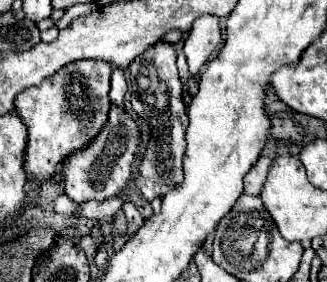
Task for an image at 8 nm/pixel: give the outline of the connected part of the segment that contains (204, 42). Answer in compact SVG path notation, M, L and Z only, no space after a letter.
M201 16L193 22L193 28L185 40L185 56L187 56L187 64L191 70L191 94L195 94L197 84L195 84L195 76L203 70L203 64L209 60L211 52L219 50L223 44L221 38L221 26L219 26L219 18L217 16Z

